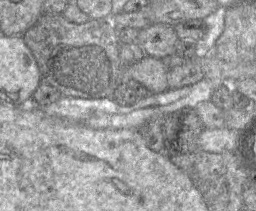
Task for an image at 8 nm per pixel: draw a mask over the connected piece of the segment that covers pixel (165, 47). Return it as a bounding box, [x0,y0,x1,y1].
[136,24,178,60]

